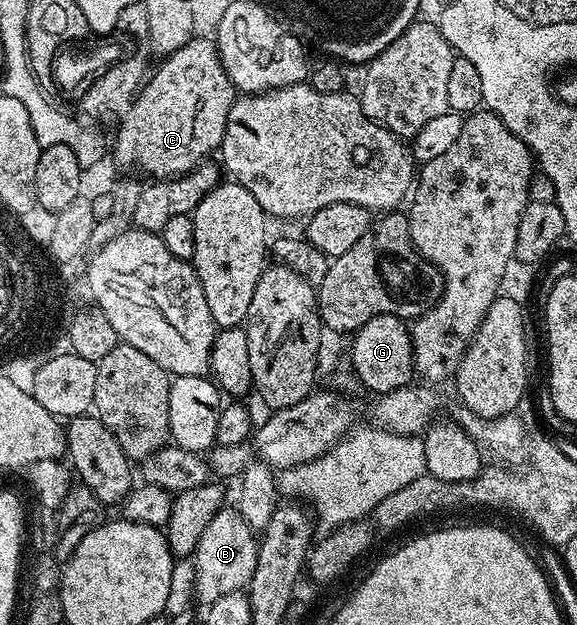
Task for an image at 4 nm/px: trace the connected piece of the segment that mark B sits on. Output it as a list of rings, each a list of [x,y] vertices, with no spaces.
[[[223,507],[219,513],[212,515],[212,523],[204,527],[200,543],[192,554],[194,561],[194,593],[208,607],[229,593],[237,593],[249,586],[258,562],[259,538],[252,527],[245,522],[244,516],[237,508]]]

